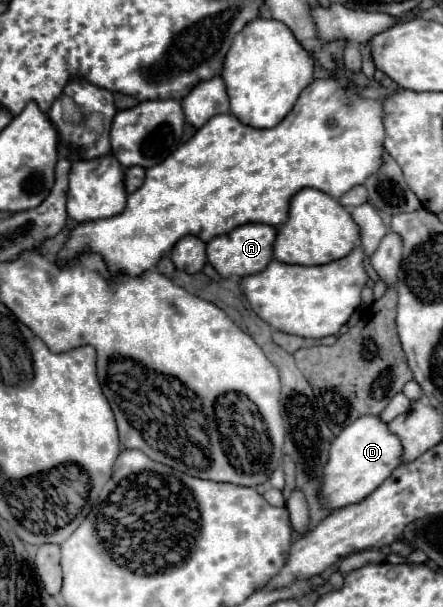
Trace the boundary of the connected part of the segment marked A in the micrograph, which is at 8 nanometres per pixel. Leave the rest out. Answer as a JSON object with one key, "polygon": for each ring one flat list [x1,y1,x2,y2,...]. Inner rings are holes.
{"polygon":[[245,223,241,227,235,227,231,233,213,237,207,243,207,259,209,263,219,271,221,277,237,275,253,275,267,267,267,263,273,259,273,241,277,235,277,227,263,225,263,223]]}

